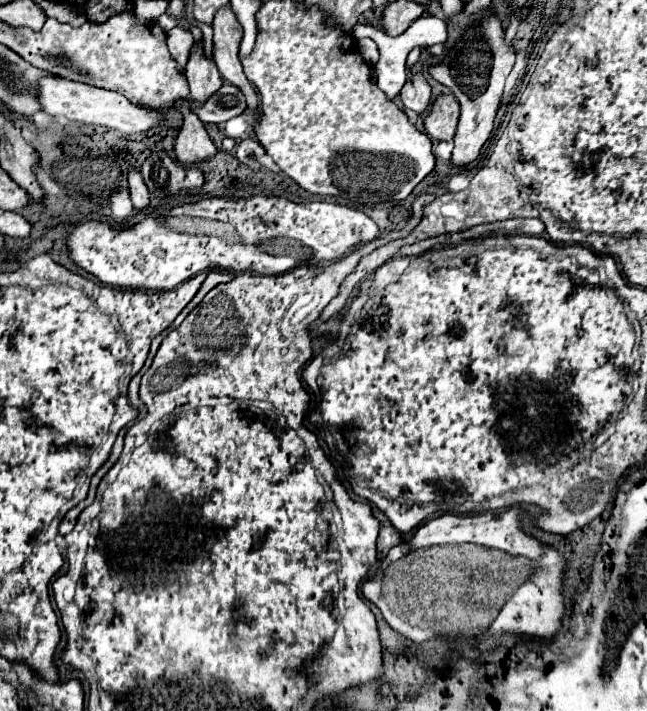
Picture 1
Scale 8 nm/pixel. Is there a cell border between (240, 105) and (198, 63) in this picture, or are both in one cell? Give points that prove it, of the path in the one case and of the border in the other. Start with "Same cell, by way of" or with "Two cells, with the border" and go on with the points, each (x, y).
Two cells, with the border (192, 100), (199, 105), (204, 105), (214, 94), (217, 94), (217, 91), (221, 90), (225, 81)

